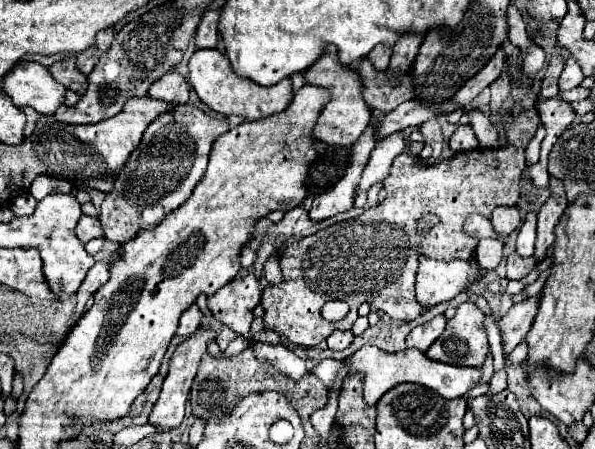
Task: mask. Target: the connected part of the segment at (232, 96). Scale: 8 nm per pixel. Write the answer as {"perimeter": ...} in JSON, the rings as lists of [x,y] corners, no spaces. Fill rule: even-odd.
{"perimeter":[[[196,49],[188,63],[190,75],[188,81],[194,87],[196,95],[202,103],[206,103],[212,111],[222,115],[242,115],[246,121],[254,121],[266,115],[274,115],[284,111],[292,101],[292,81],[282,79],[276,85],[262,87],[246,77],[238,77],[228,61],[218,49]]]}

